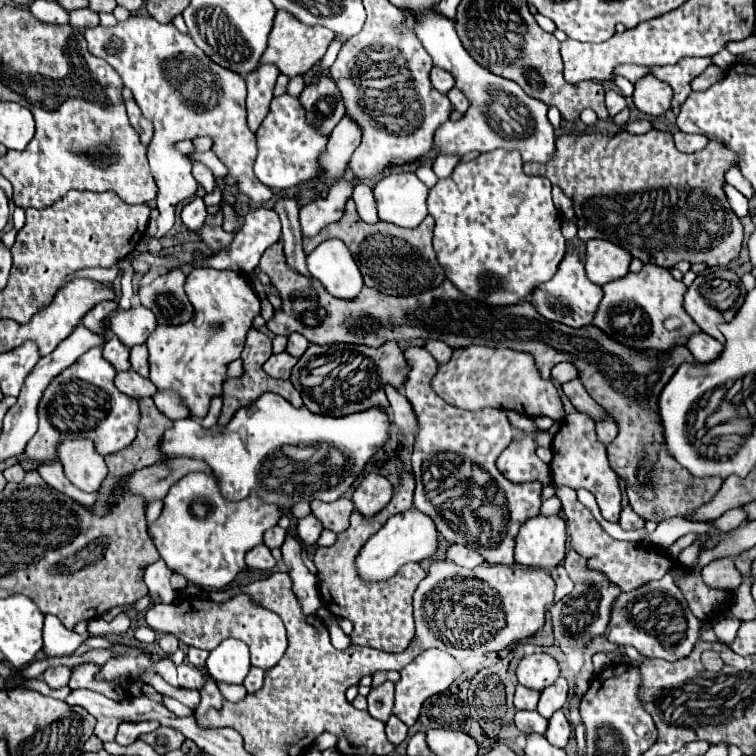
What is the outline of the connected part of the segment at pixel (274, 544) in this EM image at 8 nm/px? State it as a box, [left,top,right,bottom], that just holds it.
[264,526,286,550]

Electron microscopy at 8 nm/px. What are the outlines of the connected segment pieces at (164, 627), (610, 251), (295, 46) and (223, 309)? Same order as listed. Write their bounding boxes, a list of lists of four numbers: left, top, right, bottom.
[[146,596,286,670],[586,240,632,284],[262,10,336,78],[150,268,260,418]]

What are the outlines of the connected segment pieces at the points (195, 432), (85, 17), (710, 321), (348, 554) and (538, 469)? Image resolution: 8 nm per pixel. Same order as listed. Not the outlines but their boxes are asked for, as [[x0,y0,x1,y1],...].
[[162,392,388,502],[70,8,100,28],[684,268,746,344],[314,472,426,652],[498,412,550,486]]

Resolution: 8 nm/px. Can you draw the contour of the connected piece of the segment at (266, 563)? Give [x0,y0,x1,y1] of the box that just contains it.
[246,544,276,570]

